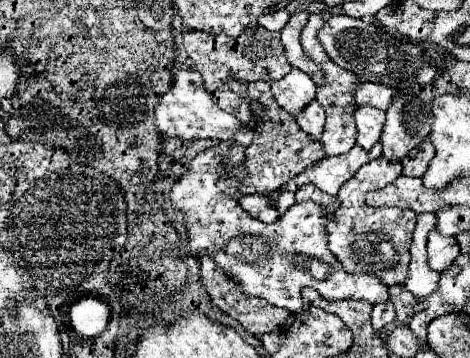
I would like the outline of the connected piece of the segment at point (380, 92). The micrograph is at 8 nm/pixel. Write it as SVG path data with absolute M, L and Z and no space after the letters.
M362 83L358 89L356 89L356 103L358 105L370 105L370 107L376 107L376 109L382 109L386 111L394 99L396 91L392 87L386 87L386 85L376 85L376 83Z

